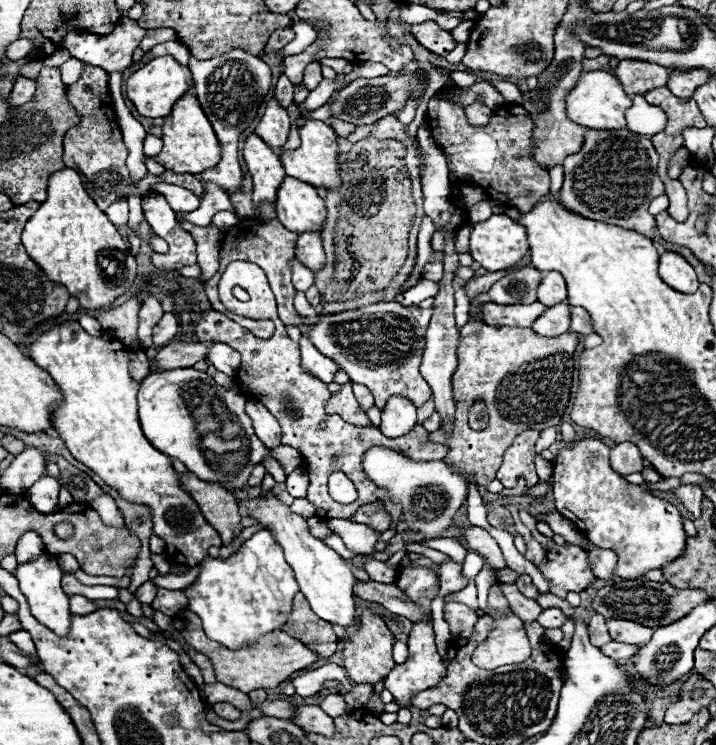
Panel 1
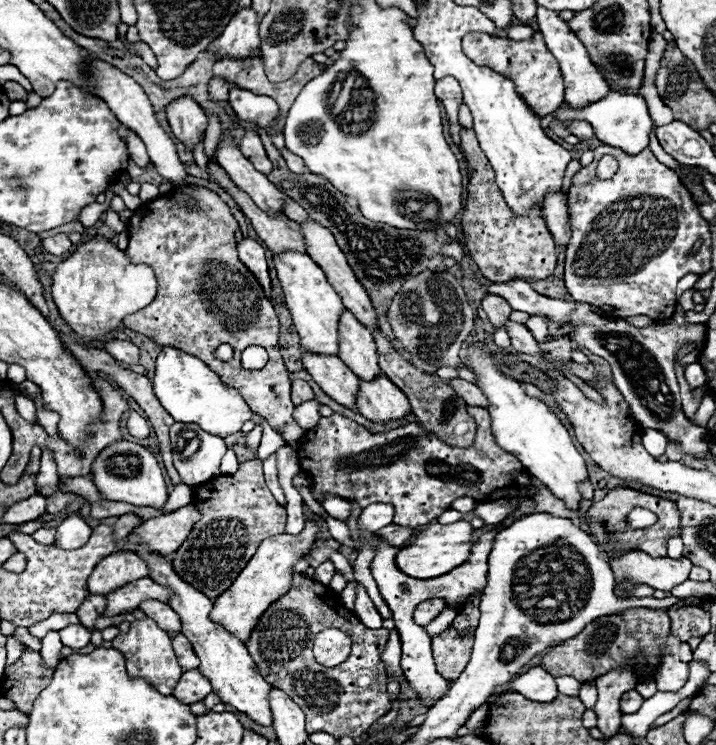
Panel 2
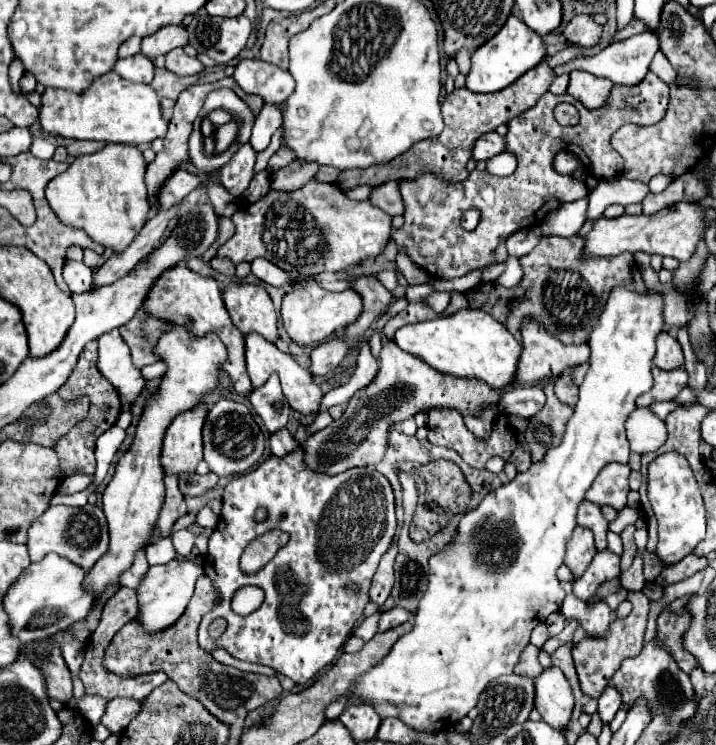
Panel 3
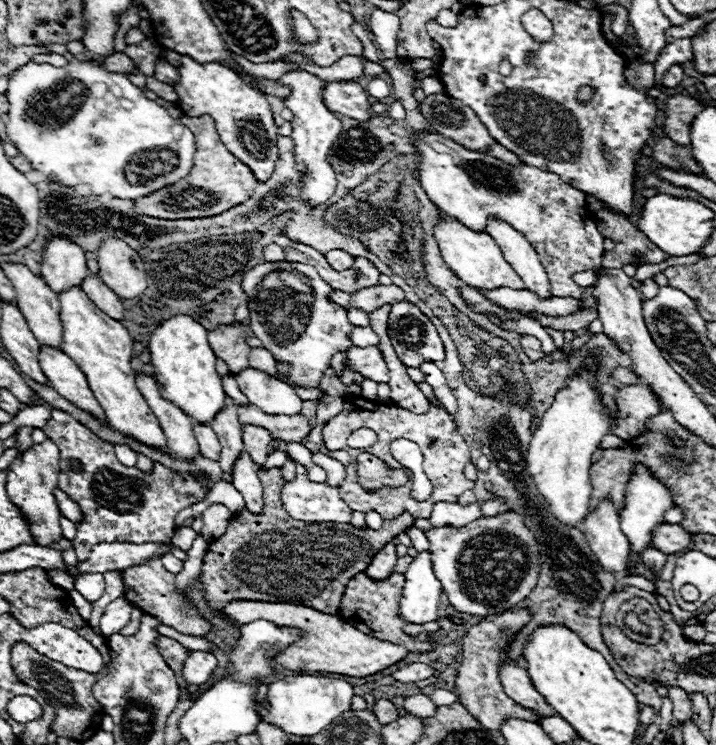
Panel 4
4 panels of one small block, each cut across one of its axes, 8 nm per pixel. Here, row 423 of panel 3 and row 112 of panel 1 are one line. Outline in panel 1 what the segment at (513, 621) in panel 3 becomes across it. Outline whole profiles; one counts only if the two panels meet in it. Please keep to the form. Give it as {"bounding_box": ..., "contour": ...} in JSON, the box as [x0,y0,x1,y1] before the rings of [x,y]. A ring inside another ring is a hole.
{"bounding_box":[566,70,630,130],"contour":[[[604,70],[584,72],[576,88],[566,98],[568,116],[572,122],[592,128],[592,130],[614,130],[614,128],[626,128],[624,112],[630,108],[630,96],[622,90],[618,78],[610,76]]]}

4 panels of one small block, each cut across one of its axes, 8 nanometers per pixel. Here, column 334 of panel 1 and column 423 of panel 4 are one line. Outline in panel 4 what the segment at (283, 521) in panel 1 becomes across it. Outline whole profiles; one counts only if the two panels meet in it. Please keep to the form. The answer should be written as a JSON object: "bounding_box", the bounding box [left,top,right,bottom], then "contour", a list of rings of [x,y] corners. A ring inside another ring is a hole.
{"bounding_box":[398,552,442,624],"contour":[[[420,552],[406,576],[406,586],[398,604],[400,616],[410,624],[426,624],[438,618],[438,602],[442,584],[432,572],[432,560],[428,552]]]}

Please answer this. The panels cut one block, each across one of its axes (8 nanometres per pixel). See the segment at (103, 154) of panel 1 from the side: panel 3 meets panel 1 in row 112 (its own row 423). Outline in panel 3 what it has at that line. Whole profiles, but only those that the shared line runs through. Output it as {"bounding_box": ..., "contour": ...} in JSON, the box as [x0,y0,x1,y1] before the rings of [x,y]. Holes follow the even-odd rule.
{"bounding_box":[56,340,120,476],"contour":[[[92,340],[84,346],[80,358],[78,358],[78,364],[76,368],[72,370],[70,378],[60,386],[58,394],[64,398],[64,400],[72,400],[74,396],[88,396],[90,398],[90,412],[88,412],[88,418],[78,422],[66,436],[64,440],[60,440],[56,444],[56,454],[60,458],[60,468],[62,468],[62,474],[64,476],[72,476],[72,474],[94,474],[96,470],[96,460],[94,460],[94,444],[96,444],[96,438],[100,434],[104,434],[108,428],[114,426],[118,414],[120,414],[120,400],[116,398],[116,390],[110,386],[110,382],[100,374],[98,366],[96,366],[96,360],[98,360],[98,344]]]}

